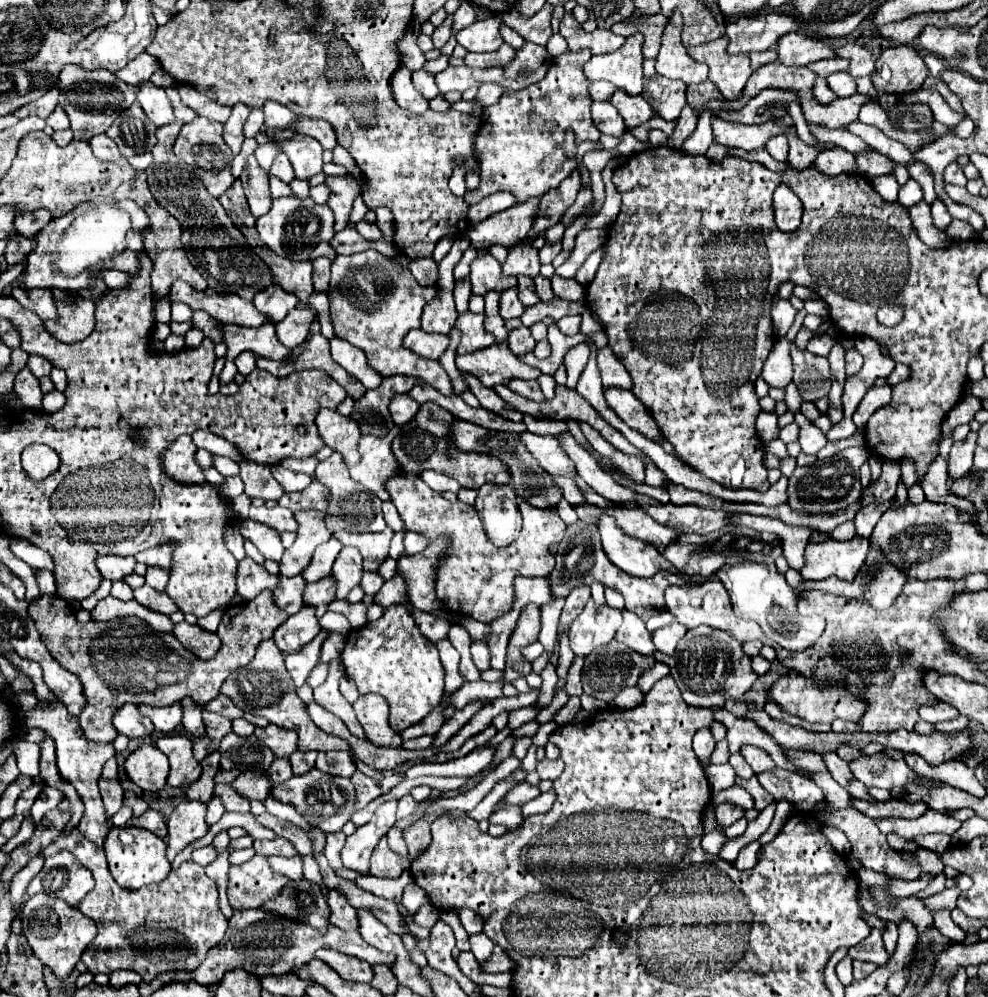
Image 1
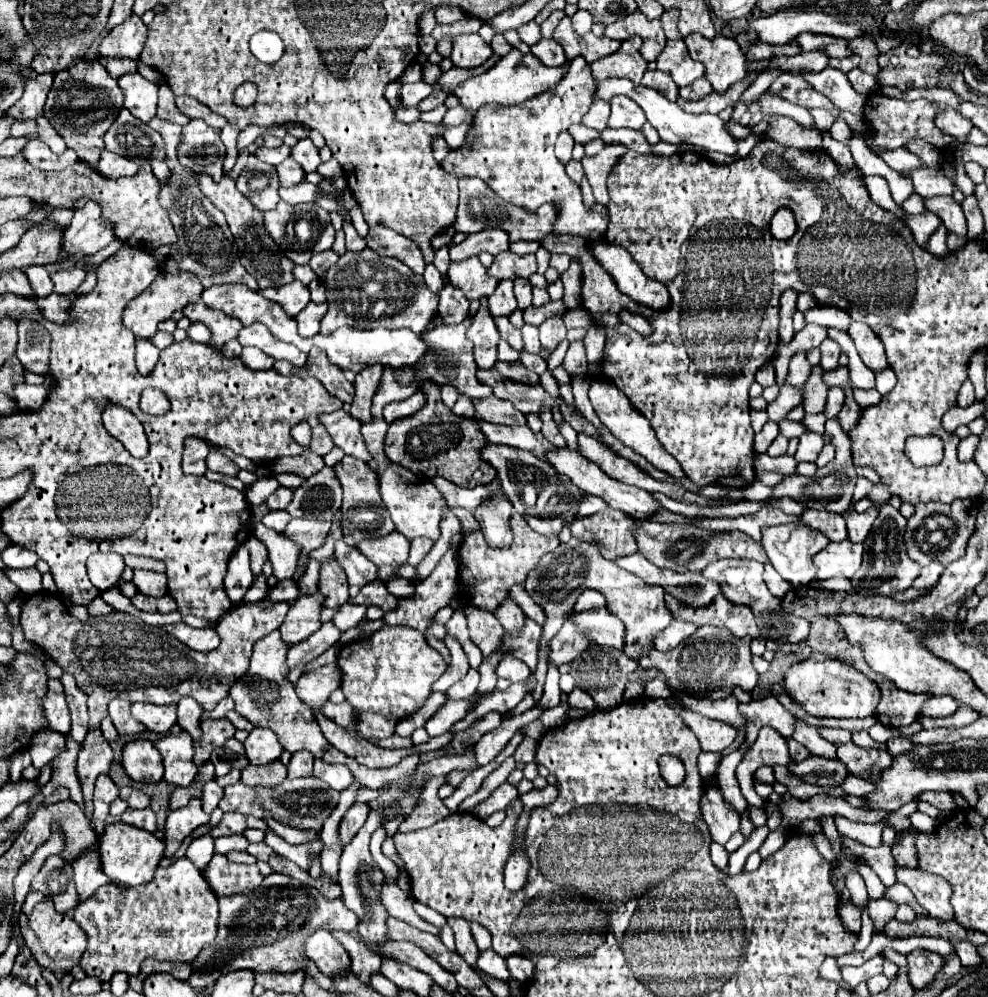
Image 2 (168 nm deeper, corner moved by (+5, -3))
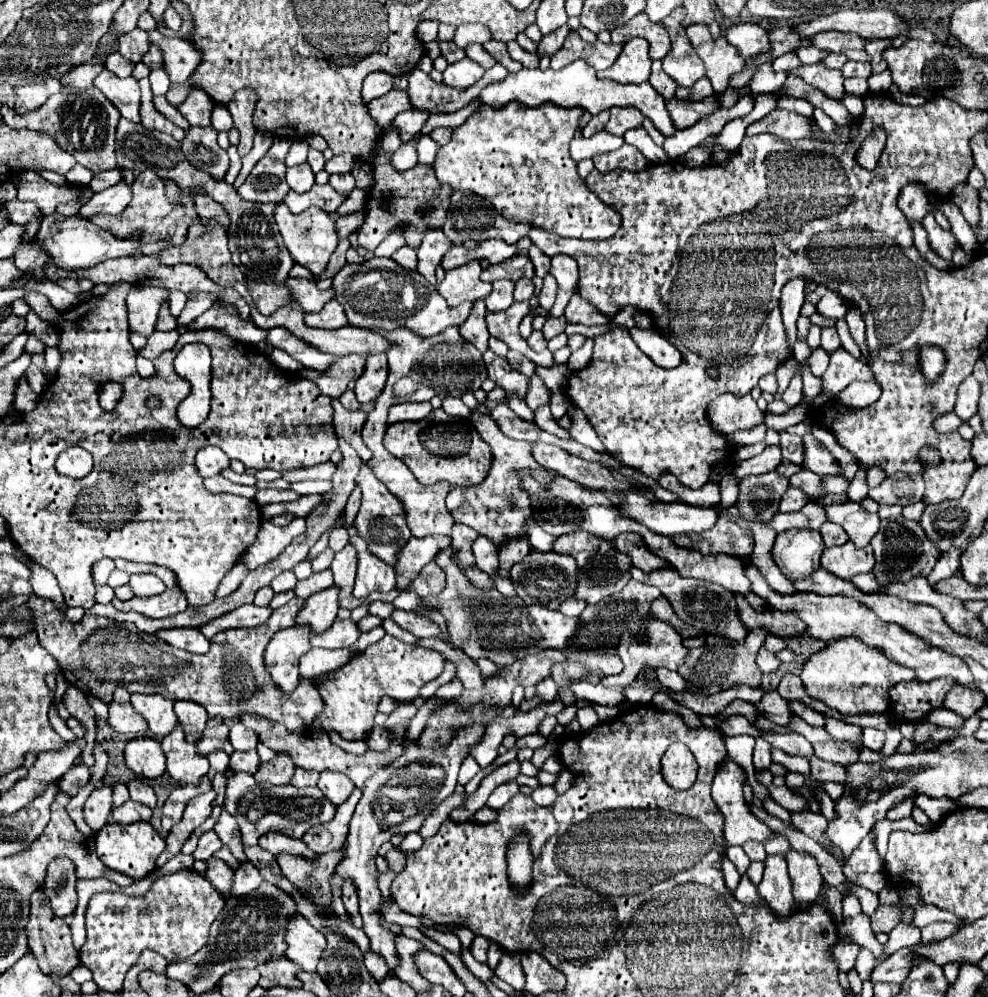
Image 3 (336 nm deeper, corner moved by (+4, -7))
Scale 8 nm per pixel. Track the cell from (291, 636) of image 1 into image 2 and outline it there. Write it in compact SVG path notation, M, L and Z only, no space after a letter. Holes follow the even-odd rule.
M320 593L302 595L290 605L284 623L280 625L282 641L286 641L288 645L296 645L306 637L310 637L314 631L318 631L318 627L322 625L320 623L322 599L324 597Z

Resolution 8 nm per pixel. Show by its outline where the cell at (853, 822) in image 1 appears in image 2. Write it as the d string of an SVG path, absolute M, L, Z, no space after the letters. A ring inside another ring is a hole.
M896 867L896 881L904 883L916 897L916 901L938 919L954 919L954 911L950 907L950 889L948 881L942 877L934 877L932 873L922 873L922 869Z

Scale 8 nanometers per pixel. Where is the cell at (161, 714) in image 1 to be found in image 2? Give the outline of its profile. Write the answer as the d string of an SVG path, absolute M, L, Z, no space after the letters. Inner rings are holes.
M134 703L132 715L146 725L148 731L158 735L168 735L176 725L176 705L150 705Z

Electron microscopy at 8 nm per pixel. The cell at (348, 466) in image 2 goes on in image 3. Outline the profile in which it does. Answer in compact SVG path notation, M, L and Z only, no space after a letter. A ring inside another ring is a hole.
M367 465L361 467L359 473L359 487L363 491L363 499L361 499L361 509L357 513L355 525L359 531L359 537L363 537L369 543L371 553L375 553L379 559L383 559L389 565L395 565L399 551L403 549L403 545L411 539L411 531L407 527L405 521L405 513L403 513L403 505L399 505L399 499L389 493L389 489L375 479L375 475L371 473L371 469Z

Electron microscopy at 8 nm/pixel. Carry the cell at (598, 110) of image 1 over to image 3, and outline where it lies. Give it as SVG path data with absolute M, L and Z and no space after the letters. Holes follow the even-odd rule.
M603 111L603 113L595 115L595 117L587 123L587 127L583 129L583 137L591 137L593 133L601 131L601 129L605 127L605 123L607 123L607 121L609 121L609 111Z

